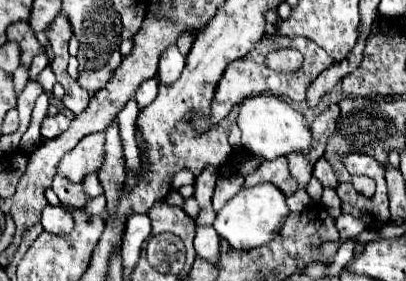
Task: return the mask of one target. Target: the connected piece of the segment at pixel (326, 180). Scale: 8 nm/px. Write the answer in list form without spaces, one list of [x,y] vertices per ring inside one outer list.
[[[321,158],[321,160],[315,164],[313,176],[315,176],[325,188],[337,188],[337,186],[339,186],[339,182],[337,182],[337,178],[335,178],[335,174],[333,174],[333,170],[331,170],[331,166],[329,166],[329,162],[327,162],[325,158]]]

